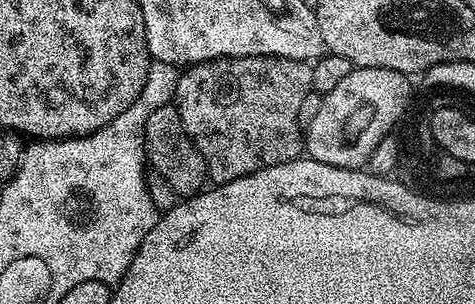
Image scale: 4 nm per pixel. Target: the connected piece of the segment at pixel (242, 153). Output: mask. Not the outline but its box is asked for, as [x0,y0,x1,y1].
[173,56,312,186]

